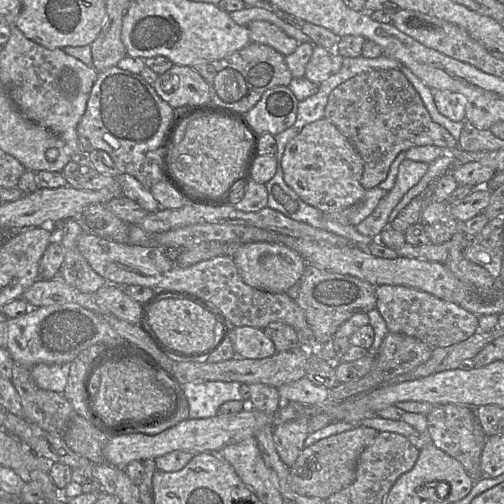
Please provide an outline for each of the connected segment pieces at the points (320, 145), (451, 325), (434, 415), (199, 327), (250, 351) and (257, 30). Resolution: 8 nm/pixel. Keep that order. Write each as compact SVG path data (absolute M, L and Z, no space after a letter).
M322 118L306 125L286 145L282 158L286 184L306 204L323 213L343 210L365 198L361 185L364 162L346 137L327 119Z
M375 286L376 308L383 317L390 333L416 338L432 348L448 347L460 343L478 328L477 315L460 306L441 300L427 292L406 286Z
M457 404L434 405L433 409L426 415L427 433L432 443L459 461L474 481L484 477L481 470L481 454L487 439L477 421L475 409Z
M163 298L155 303L148 312L148 324L155 334L169 347L183 352L199 352L209 349L216 341L215 317L186 299Z
M250 326L231 327L229 337L237 357L262 359L277 352L273 341L264 333L264 329Z
M253 21L246 28L249 30L251 42L268 45L285 57L294 53L300 44L267 21Z

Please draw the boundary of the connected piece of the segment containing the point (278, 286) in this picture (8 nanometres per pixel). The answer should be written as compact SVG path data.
M250 242L240 246L234 262L240 277L247 285L270 293L286 293L299 282L307 265L297 252L283 244L269 242Z

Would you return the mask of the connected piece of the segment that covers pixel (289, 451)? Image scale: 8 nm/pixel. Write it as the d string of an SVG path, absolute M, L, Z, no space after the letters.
M300 417L278 424L273 430L273 439L281 460L291 467L305 447L309 417Z

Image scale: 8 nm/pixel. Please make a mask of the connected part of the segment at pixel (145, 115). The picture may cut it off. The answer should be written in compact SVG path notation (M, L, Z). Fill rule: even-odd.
M110 67L98 73L86 109L77 125L82 153L103 150L110 155L120 173L135 177L151 188L162 180L159 169L159 146L168 126L172 107L161 99L154 87L140 74Z

